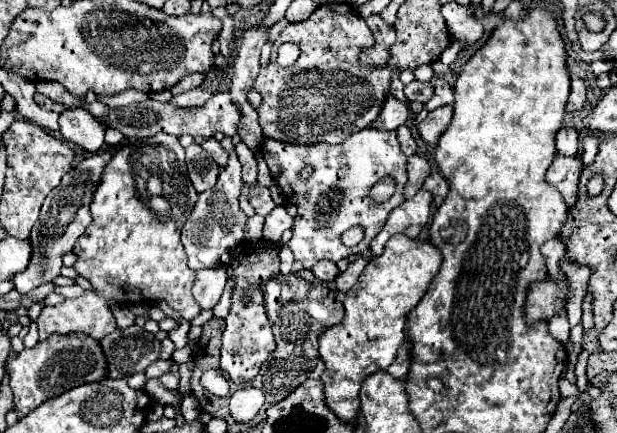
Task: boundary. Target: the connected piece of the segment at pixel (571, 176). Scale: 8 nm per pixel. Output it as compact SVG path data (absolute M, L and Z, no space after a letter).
M555 155L555 161L551 163L551 167L547 169L547 175L545 175L545 181L563 195L563 199L567 201L569 207L573 207L575 197L577 197L577 183L579 183L581 167L583 167L583 163L575 157Z

